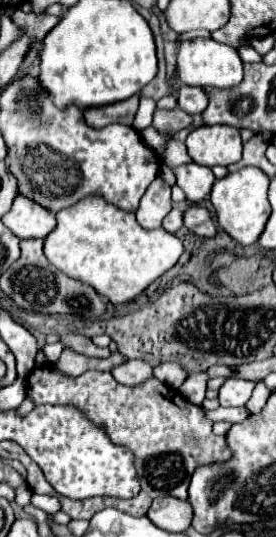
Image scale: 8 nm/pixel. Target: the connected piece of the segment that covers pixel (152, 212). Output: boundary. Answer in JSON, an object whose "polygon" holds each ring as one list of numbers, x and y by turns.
{"polygon":[[157,176,149,186,149,190,145,192,145,196,141,198,141,204,135,212,137,222,147,230,159,228,169,210,171,210,171,188,169,184,163,182,163,178]]}

